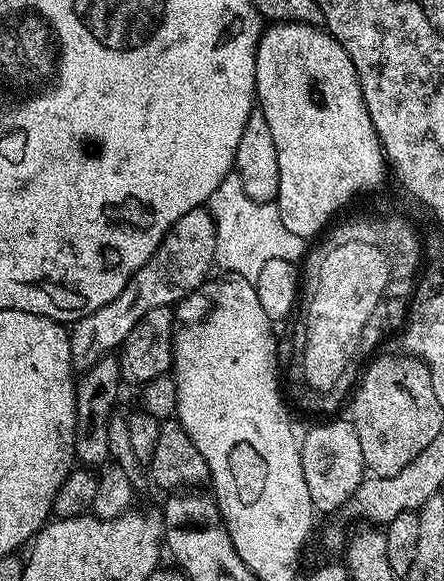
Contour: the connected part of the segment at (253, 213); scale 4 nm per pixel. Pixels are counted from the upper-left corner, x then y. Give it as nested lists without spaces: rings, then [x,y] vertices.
[[[230,172],[215,188],[208,200],[207,209],[215,224],[214,263],[222,266],[225,274],[237,274],[241,278],[255,280],[267,264],[267,260],[291,260],[300,263],[306,257],[306,239],[295,236],[283,225],[276,205],[273,202],[256,203],[243,192],[239,176]]]

